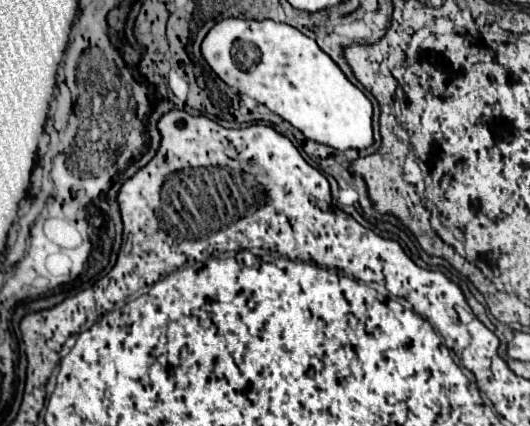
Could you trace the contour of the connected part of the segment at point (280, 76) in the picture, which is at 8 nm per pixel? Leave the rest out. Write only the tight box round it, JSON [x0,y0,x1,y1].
[200,18,372,150]

